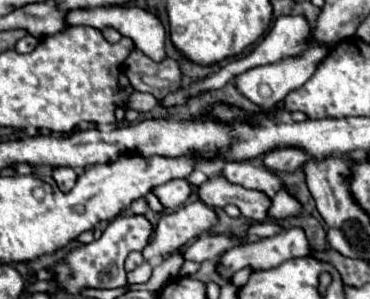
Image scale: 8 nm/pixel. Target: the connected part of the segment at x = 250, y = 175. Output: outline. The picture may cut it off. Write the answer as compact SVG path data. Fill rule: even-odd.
M237 160L235 162L225 162L223 174L231 184L239 184L247 190L259 190L267 198L273 198L279 190L287 188L279 174L271 172L265 166L255 166L247 160L243 160L243 162L237 162Z

